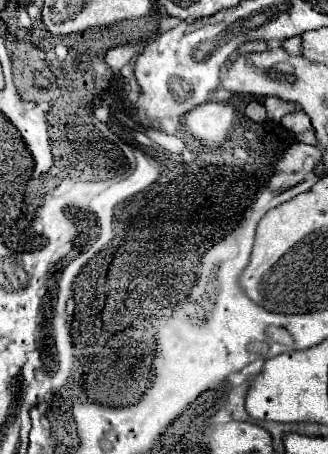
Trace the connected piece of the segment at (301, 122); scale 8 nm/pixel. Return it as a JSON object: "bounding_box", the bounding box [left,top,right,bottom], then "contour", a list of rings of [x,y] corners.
{"bounding_box":[282,110,312,134],"contour":[[[296,110],[296,112],[288,114],[288,116],[282,120],[282,126],[284,126],[286,130],[290,130],[292,134],[302,134],[302,132],[306,132],[306,130],[312,128],[310,118],[308,118],[302,110]]]}

